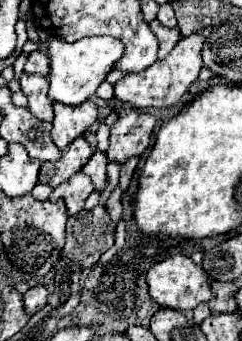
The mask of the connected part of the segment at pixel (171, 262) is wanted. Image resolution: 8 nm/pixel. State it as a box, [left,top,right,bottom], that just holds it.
[147,254,213,312]

